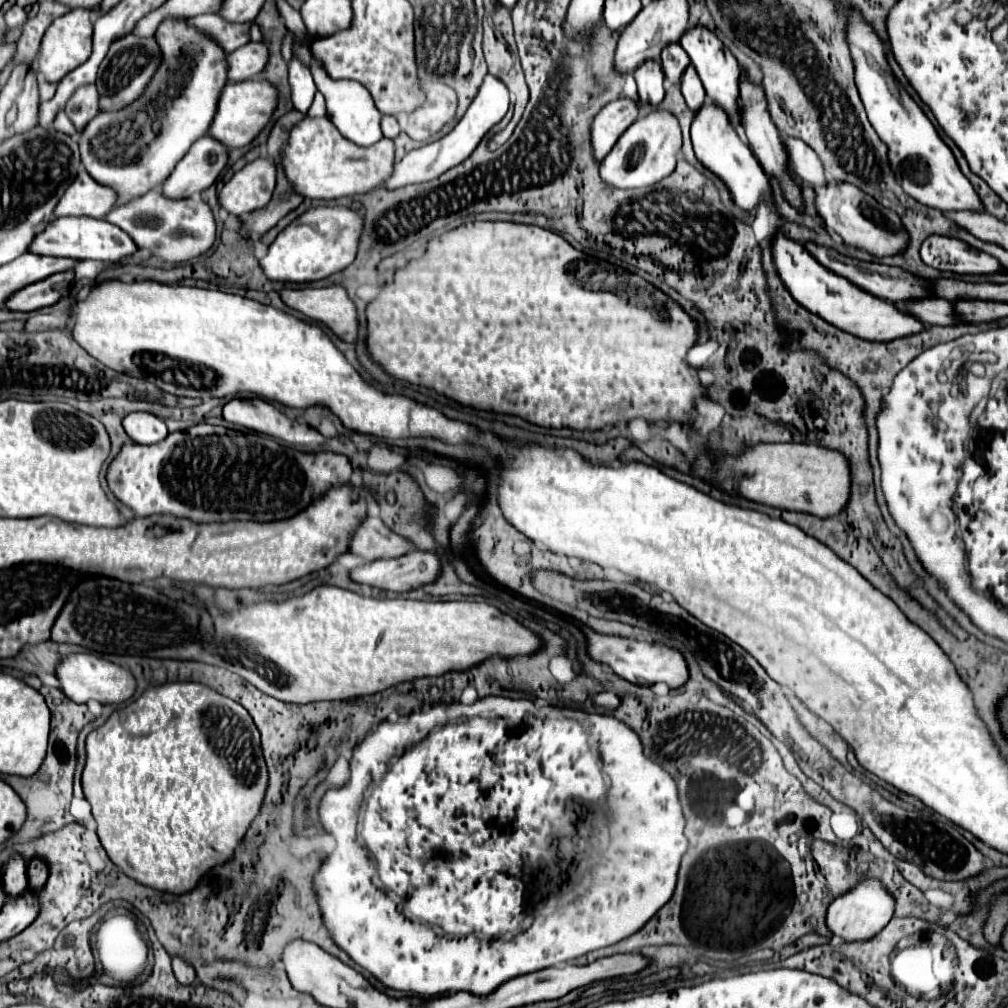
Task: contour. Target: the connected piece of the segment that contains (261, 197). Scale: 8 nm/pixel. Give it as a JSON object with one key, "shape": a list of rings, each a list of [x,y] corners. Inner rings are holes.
{"shape":[[[258,157],[244,169],[234,173],[234,177],[218,193],[222,209],[232,215],[246,215],[250,211],[262,209],[276,187],[276,167],[268,157]]]}

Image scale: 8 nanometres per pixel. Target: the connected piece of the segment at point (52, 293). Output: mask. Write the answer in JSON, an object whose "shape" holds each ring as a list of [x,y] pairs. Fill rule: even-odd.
{"shape":[[[72,271],[50,275],[50,279],[36,281],[32,285],[26,285],[24,289],[18,289],[14,295],[10,295],[10,299],[6,299],[4,309],[28,313],[54,305],[72,287],[72,281],[74,281]]]}

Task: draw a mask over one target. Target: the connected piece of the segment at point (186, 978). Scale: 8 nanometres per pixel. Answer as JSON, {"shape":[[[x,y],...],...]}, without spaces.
{"shape":[[[172,959],[172,967],[174,967],[174,975],[178,979],[178,983],[182,985],[192,985],[196,981],[196,973],[194,973],[194,967],[188,965],[184,959]]]}

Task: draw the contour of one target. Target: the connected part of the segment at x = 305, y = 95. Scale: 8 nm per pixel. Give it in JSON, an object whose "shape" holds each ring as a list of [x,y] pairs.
{"shape":[[[298,59],[290,61],[290,85],[292,85],[292,101],[294,107],[300,113],[306,113],[308,107],[312,105],[314,93],[318,91],[314,85],[314,79],[310,75],[310,69],[302,65]]]}

